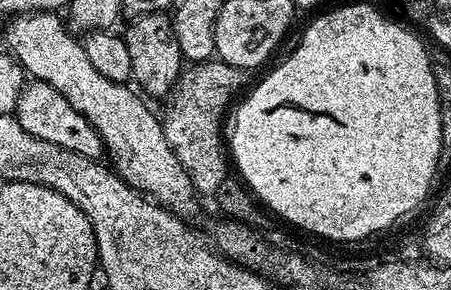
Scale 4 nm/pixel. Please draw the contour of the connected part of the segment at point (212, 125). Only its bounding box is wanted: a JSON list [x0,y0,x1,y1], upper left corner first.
[162,59,249,197]

